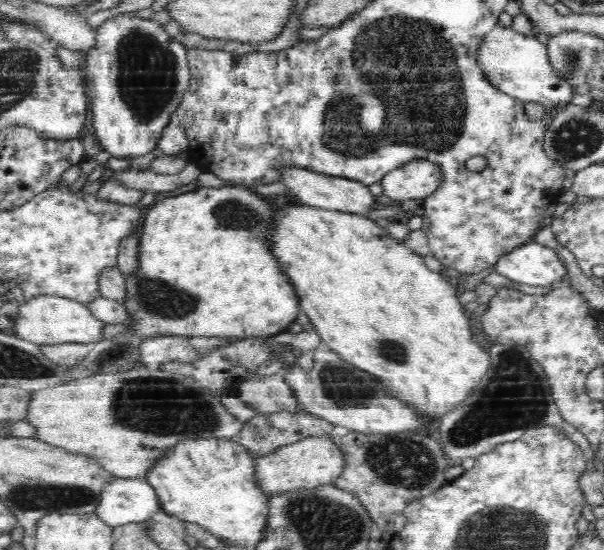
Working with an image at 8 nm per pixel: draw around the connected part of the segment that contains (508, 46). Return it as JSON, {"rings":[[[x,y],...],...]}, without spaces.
{"rings":[[[498,24],[496,30],[488,34],[479,59],[489,80],[499,90],[524,104],[540,104],[548,116],[554,117],[567,110],[576,98],[575,87],[553,66],[548,56],[548,46],[542,44],[536,34],[522,34]]]}

